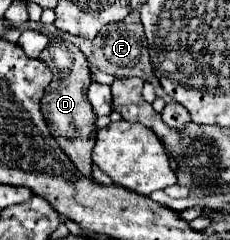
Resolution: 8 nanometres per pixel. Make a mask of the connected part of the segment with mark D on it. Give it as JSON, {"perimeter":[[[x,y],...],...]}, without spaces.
{"perimeter":[[[51,41],[39,55],[43,63],[49,65],[53,71],[53,83],[45,89],[45,95],[41,97],[41,113],[47,121],[49,131],[53,133],[59,147],[65,151],[65,155],[75,163],[75,167],[91,177],[91,149],[95,145],[95,119],[89,101],[87,101],[87,87],[91,83],[89,75],[89,63],[81,49],[77,49],[69,41]]]}

